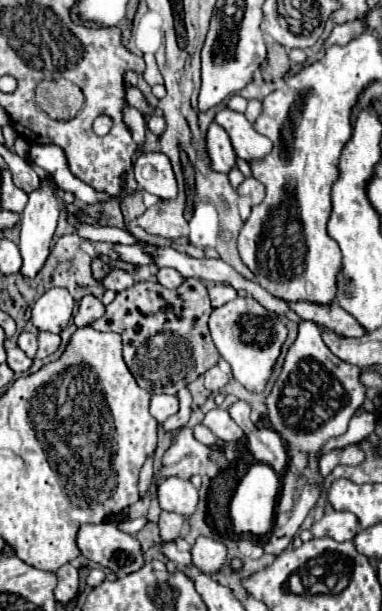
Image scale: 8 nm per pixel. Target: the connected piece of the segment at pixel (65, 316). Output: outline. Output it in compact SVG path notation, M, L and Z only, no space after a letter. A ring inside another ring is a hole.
M49 289L33 305L31 321L39 331L61 333L71 319L75 299L67 289Z

